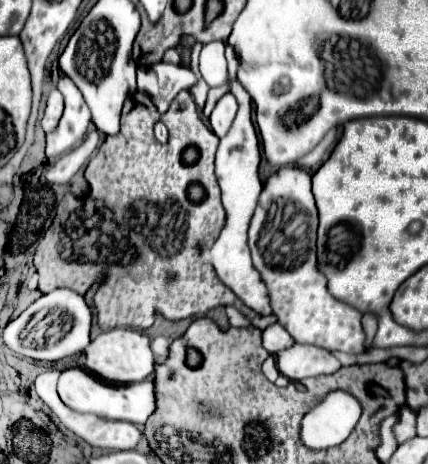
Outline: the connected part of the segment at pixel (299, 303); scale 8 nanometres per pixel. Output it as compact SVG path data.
M280 168L276 170L264 184L260 202L254 210L254 216L250 220L248 228L248 246L252 250L252 262L254 268L262 274L262 280L268 286L270 292L270 304L278 318L278 322L290 332L290 336L296 342L302 344L316 344L326 350L340 350L350 354L362 354L364 352L364 330L360 324L360 312L352 306L336 300L326 290L326 278L316 270L316 228L318 228L318 212L312 196L312 184L310 174L302 168Z

